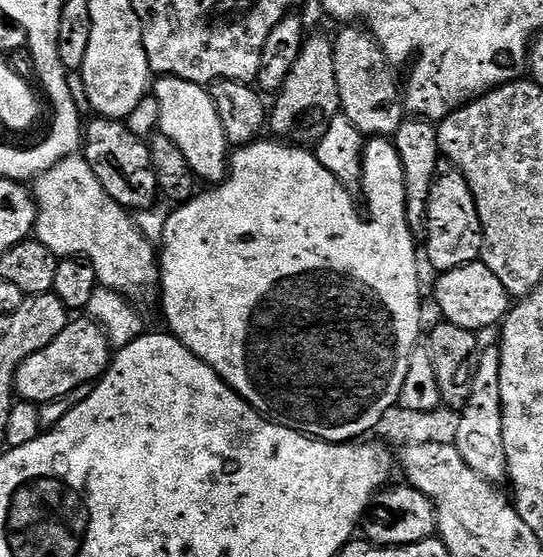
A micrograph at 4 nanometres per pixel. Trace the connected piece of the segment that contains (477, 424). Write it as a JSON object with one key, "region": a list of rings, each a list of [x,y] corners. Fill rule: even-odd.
{"region":[[[484,348],[475,363],[475,374],[469,391],[469,399],[461,411],[463,417],[455,429],[453,444],[461,451],[461,459],[477,471],[486,481],[492,483],[506,482],[507,460],[503,446],[503,408],[501,407],[501,363],[498,348]]]}

